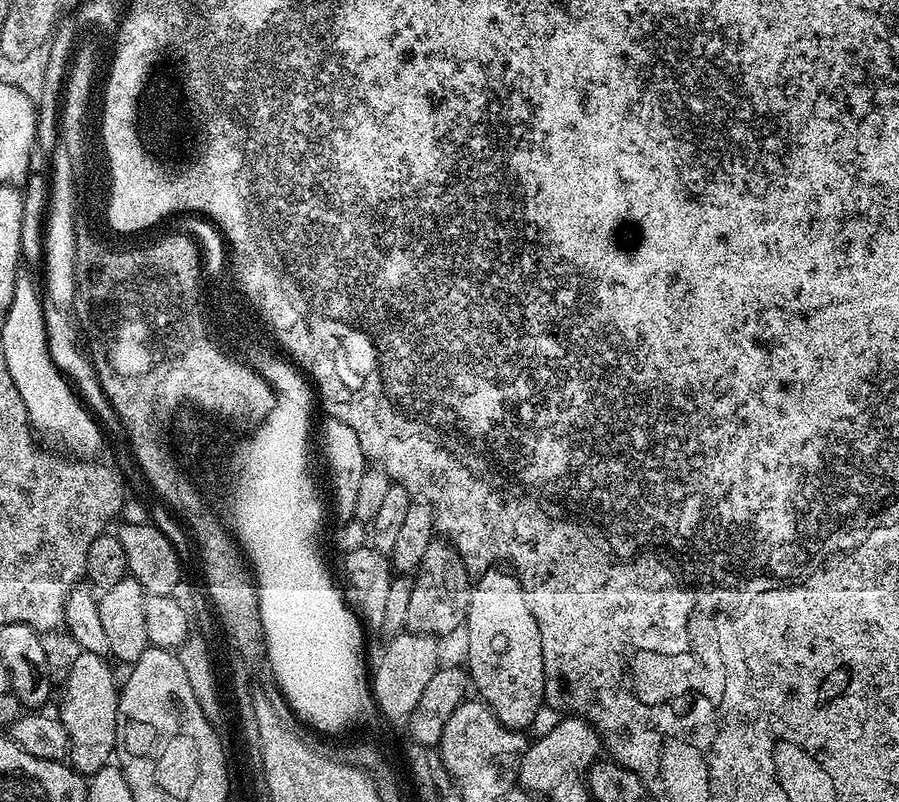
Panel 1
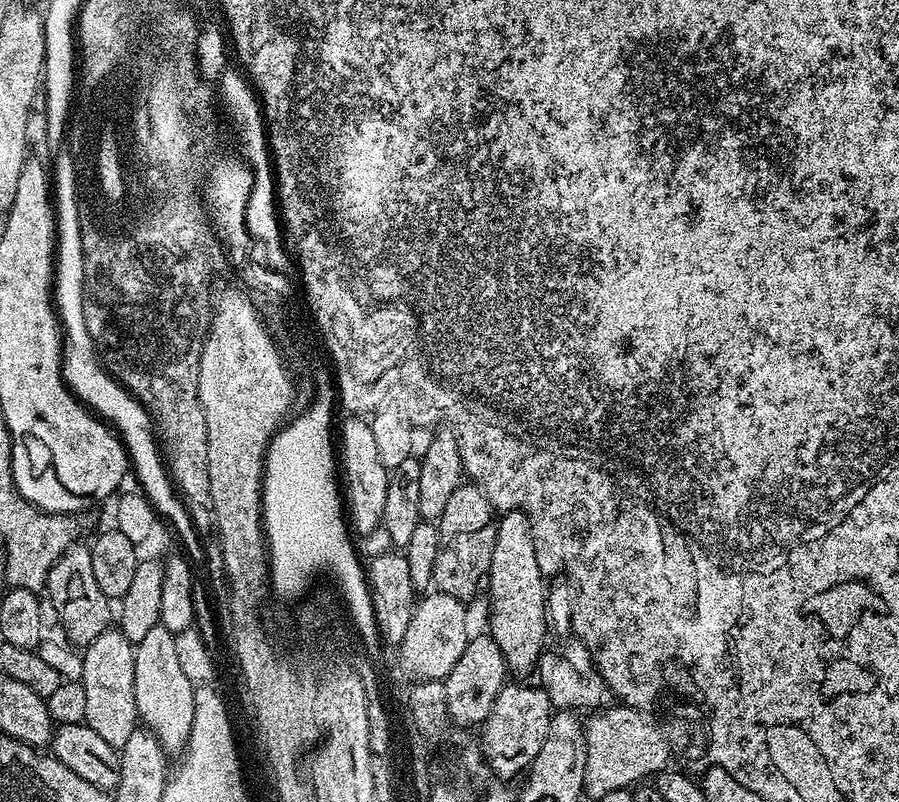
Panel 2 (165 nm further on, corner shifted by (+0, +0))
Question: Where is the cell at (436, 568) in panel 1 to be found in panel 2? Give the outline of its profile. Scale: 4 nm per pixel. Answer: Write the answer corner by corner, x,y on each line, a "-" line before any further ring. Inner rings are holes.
464,482
454,490
454,494
450,494
450,502
446,502
446,510
438,521
440,549
438,558
434,558
432,584
439,591
465,602
477,595
476,586
479,582
481,585
490,570
496,526
492,503
481,488
471,482

